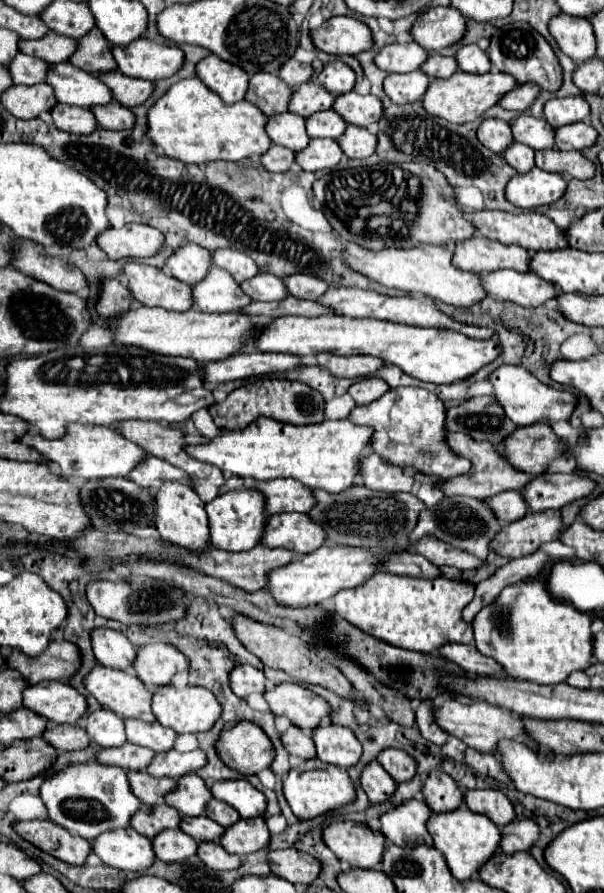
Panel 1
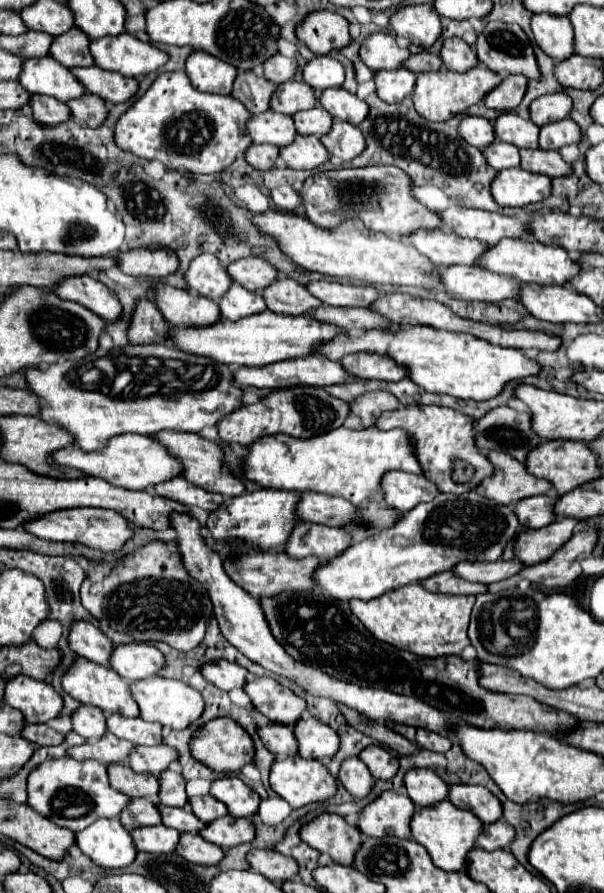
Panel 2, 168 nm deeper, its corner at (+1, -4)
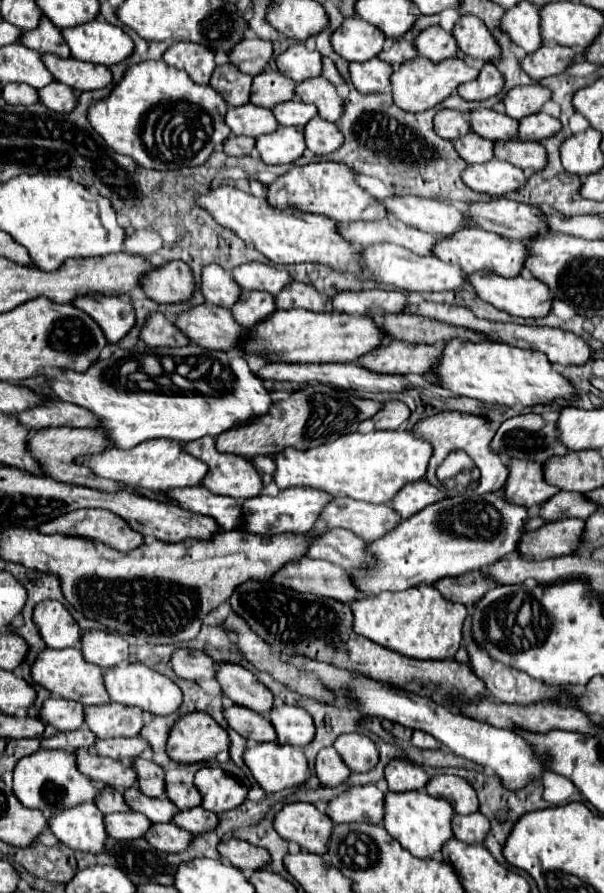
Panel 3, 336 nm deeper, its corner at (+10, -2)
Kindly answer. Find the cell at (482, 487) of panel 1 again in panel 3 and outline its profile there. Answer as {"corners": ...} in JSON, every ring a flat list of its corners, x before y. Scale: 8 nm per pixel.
{"corners":[[512,459,508,463,510,475,500,491,504,499,522,507,540,507,544,501,554,497,560,489,544,481,544,467,534,461]]}

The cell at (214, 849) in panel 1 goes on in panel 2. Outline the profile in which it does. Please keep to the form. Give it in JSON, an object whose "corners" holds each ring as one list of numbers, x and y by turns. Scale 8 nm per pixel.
{"corners":[[183,833,179,839,177,853,195,865,215,865,219,859,223,859,223,849,207,843,197,833]]}

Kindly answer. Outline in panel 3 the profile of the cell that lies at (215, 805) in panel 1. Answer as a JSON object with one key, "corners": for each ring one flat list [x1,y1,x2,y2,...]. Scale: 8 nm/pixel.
{"corners":[[176,783,176,785,166,785,166,797,178,807,178,809,192,809,198,807,202,801,202,795,194,785,186,783]]}

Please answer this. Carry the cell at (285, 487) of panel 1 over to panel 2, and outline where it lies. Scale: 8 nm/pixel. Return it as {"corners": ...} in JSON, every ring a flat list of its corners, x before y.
{"corners":[[301,493,297,503,299,521,323,523,329,527,341,527,357,519,357,507,347,499,331,497,323,493]]}

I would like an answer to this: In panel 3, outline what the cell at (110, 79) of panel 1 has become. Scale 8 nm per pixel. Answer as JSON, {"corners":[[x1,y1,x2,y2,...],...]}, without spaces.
{"corners":[[42,55,42,63,52,73,52,77,58,83,64,83,78,91,90,91,90,89,102,89,112,81,112,75,108,67,96,65,96,63,84,63,74,57,62,59,58,55]]}

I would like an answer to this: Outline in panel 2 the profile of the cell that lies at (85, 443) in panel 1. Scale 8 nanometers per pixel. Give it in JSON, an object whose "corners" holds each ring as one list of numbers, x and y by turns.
{"corners":[[117,435,115,439,107,439,107,447,101,447,99,451,91,453,81,451,77,447,63,447,63,451,55,451,55,455,51,457,59,465,79,469,89,477,99,477,105,479,107,483,115,483,117,487,133,491,141,491,147,489,149,485,181,475,181,463,167,455,165,447,147,435]]}

